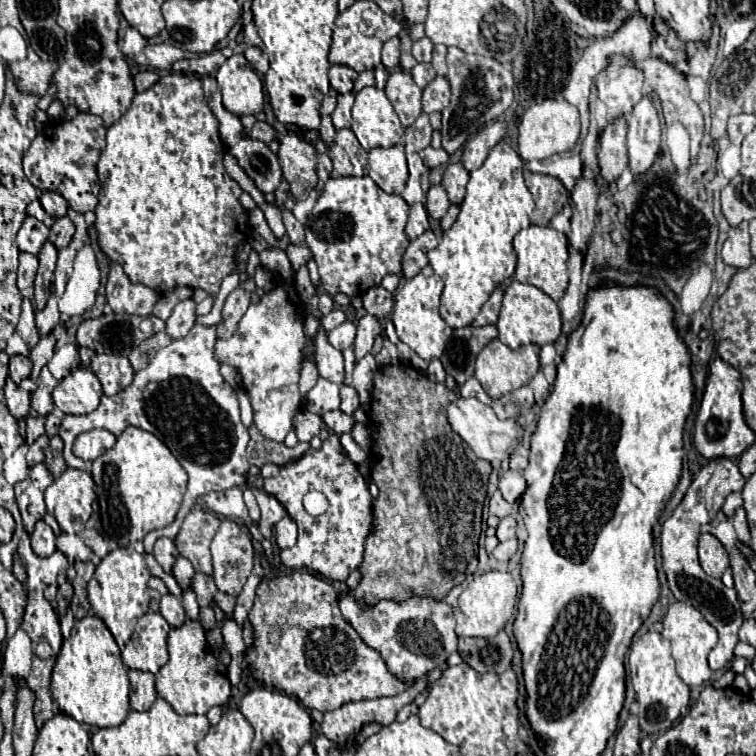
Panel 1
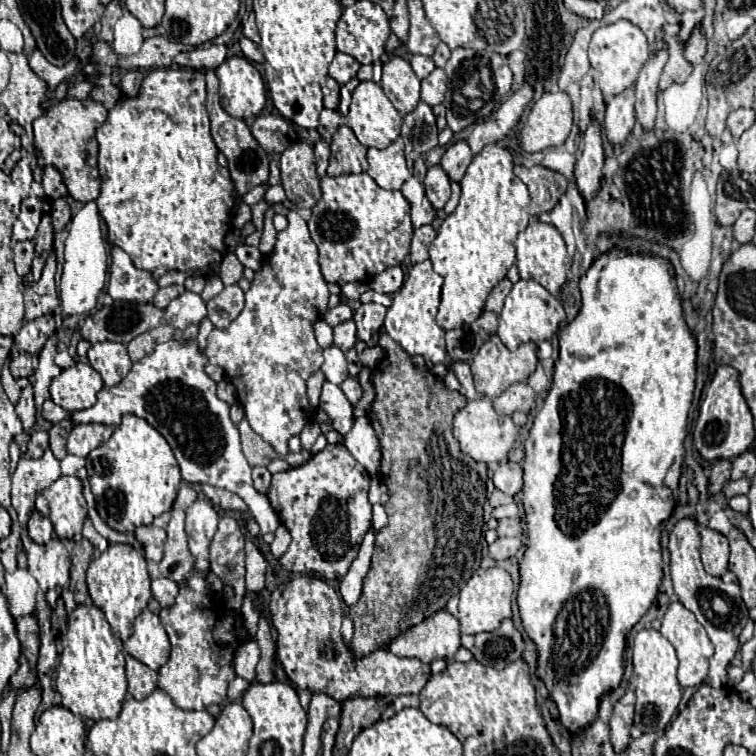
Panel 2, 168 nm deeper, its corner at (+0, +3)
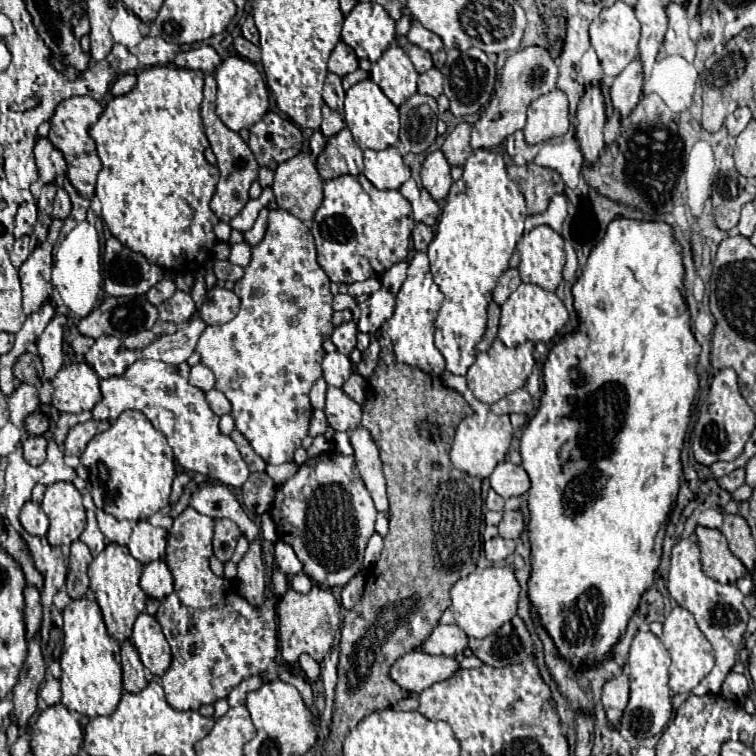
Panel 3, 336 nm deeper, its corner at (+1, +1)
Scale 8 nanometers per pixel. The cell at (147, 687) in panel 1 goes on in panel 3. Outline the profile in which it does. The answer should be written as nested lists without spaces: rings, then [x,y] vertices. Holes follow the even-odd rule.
[[[129,640],[121,648],[121,662],[123,662],[123,688],[133,694],[145,690],[147,684],[153,680],[153,674],[143,666],[137,650],[131,646]]]

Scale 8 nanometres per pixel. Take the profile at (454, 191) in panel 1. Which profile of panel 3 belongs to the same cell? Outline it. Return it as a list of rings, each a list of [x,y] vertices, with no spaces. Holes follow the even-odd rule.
[[[461,122],[457,124],[457,128],[445,138],[443,144],[443,154],[449,162],[449,166],[463,166],[467,162],[467,156],[471,156],[471,146],[469,146],[469,134],[471,134],[471,126]]]

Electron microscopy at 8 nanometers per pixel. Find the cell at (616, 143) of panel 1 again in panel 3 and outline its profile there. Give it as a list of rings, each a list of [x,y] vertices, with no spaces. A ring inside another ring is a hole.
[[[633,60],[615,80],[611,86],[611,102],[613,108],[619,112],[621,118],[629,116],[641,98],[643,86],[643,72],[639,60]]]

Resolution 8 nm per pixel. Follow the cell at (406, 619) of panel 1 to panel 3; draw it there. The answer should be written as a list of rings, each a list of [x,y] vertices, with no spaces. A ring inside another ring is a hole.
[[[437,624],[431,636],[419,646],[419,650],[425,654],[447,656],[447,658],[461,656],[465,648],[467,648],[467,634],[455,624],[451,626]]]

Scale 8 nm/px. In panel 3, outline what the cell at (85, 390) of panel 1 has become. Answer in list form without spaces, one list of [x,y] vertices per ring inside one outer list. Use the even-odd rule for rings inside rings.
[[[75,362],[63,366],[53,384],[53,406],[59,412],[87,412],[101,400],[99,378],[87,362]]]

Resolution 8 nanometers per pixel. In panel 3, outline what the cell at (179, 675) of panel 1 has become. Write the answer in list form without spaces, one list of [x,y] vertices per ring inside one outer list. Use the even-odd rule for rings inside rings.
[[[185,508],[173,522],[167,538],[167,566],[173,574],[175,588],[173,594],[161,600],[161,606],[155,614],[157,622],[163,628],[163,634],[171,646],[173,662],[167,672],[161,676],[161,686],[165,690],[167,702],[175,710],[199,710],[203,704],[215,704],[219,698],[227,698],[231,688],[241,680],[275,666],[277,656],[277,624],[275,624],[275,600],[267,590],[267,600],[261,608],[251,608],[247,600],[237,594],[233,582],[217,578],[209,568],[209,558],[213,540],[213,518],[199,514],[195,508]]]

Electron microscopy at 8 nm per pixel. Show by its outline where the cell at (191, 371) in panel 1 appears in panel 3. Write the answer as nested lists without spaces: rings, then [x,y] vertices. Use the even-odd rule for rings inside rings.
[[[137,360],[123,376],[101,380],[103,398],[91,410],[93,420],[115,422],[123,410],[141,410],[157,430],[165,432],[177,462],[185,470],[241,490],[249,478],[249,468],[235,442],[219,430],[219,416],[211,410],[205,392],[189,384],[189,370],[187,362],[165,364],[161,360]]]

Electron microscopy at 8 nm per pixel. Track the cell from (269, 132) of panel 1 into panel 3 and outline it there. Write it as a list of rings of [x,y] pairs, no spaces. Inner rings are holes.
[[[267,112],[251,128],[249,148],[257,156],[259,166],[275,170],[281,162],[293,158],[303,148],[303,134],[289,118]]]

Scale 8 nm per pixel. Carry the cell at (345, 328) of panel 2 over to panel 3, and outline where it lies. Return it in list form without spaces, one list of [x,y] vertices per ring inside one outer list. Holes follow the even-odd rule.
[[[347,322],[347,324],[341,324],[341,326],[337,326],[337,328],[333,330],[331,340],[333,340],[333,344],[337,346],[339,352],[343,352],[345,356],[349,356],[351,350],[355,348],[355,342],[357,342],[355,336],[357,336],[357,326],[355,326],[355,322]]]

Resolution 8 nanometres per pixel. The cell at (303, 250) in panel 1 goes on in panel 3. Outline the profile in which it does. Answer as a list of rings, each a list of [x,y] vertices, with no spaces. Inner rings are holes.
[[[287,210],[269,212],[269,228],[261,244],[251,248],[251,264],[245,276],[237,280],[235,294],[241,298],[239,314],[221,326],[207,326],[197,342],[201,362],[215,372],[215,388],[221,390],[233,410],[235,428],[251,442],[251,448],[267,464],[285,464],[293,460],[293,452],[307,436],[311,402],[309,390],[321,376],[321,360],[325,356],[323,338],[333,332],[333,294],[329,292],[329,278],[317,264],[315,242],[309,228]]]

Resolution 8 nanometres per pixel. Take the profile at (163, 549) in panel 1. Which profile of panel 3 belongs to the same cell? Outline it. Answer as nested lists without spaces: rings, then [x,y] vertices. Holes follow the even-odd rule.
[[[137,522],[133,526],[131,542],[127,546],[131,550],[131,556],[141,564],[163,560],[167,546],[167,530],[157,528],[149,522]]]

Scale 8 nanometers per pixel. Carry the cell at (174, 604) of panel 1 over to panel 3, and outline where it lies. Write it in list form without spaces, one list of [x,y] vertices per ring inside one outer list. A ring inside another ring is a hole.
[[[161,560],[147,564],[143,568],[141,588],[147,596],[151,596],[155,600],[167,598],[173,592],[173,576],[171,576],[167,564],[161,562]]]

